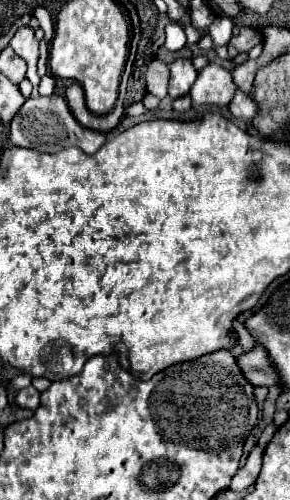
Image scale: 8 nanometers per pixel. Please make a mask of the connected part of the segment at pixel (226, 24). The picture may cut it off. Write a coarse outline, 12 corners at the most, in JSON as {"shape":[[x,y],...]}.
{"shape":[[217,16],[209,26],[215,46],[225,46],[231,38],[233,22]]}

